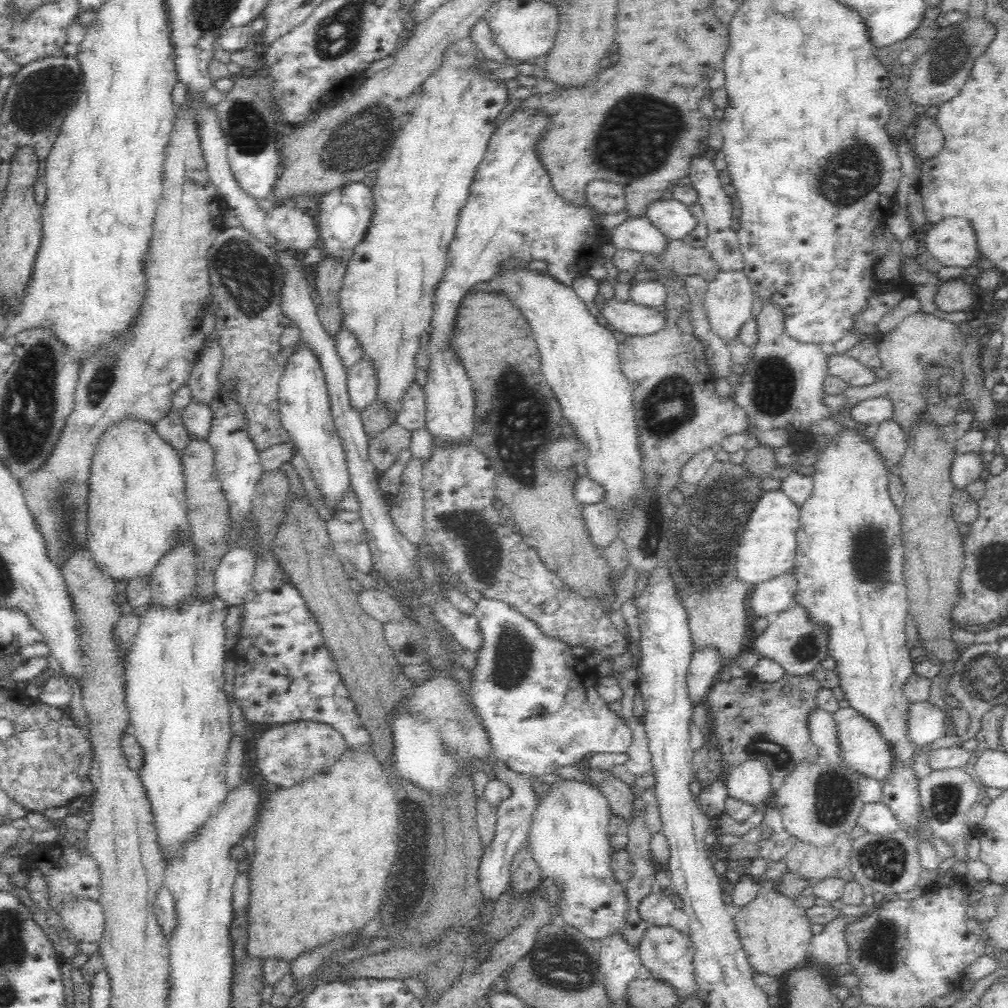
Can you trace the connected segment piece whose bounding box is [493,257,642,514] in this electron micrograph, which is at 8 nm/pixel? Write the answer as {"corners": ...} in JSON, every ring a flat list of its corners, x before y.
{"corners":[[506,257,498,266,497,273,494,275,493,283,497,290,500,290,504,293,509,301,516,306,523,317,530,323,532,330,534,330,533,334,536,334,536,342,538,342,538,350,540,350,540,356,542,356,542,374,544,374,544,378,548,380,548,384,552,386,552,390,554,390,554,394,558,396,558,400,560,400,560,406,562,406,562,412,564,412,564,417,567,418,568,422,570,422,574,427,576,427,576,435,580,435,580,439,584,439,588,445,590,445,590,456,588,456,588,460,586,460,586,468,587,468,587,476,592,480,596,480,600,485,605,487,604,498,602,500,606,501,606,503,610,503,610,505,614,505,616,509,618,509,618,514,621,512,621,508,628,502,631,501,639,492,642,492,642,473,640,473,639,462,641,461,641,456,639,456,638,450,638,441,637,441,637,426,634,418,634,404,633,398,631,395,631,387,630,383,626,381,624,375,620,371,620,360,618,357,619,352,619,344,614,336,613,331,609,331,606,327,600,325,588,308,586,304,576,295,576,292,572,289,572,285,566,285,558,279,552,277,552,275,545,271,536,271,530,270,530,266,528,263,516,263,514,261,514,257]]}

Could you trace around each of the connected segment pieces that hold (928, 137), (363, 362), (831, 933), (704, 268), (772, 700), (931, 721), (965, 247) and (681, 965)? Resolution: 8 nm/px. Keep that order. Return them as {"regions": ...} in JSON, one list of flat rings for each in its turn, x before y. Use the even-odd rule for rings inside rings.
{"regions":[[[934,117,919,121,911,144,918,161,930,160,940,154,942,146,945,146,945,135,940,132,940,126]],[[368,354,347,370,347,387,351,402,361,412,377,398,378,374,377,364]],[[865,913,860,916,839,916,823,925,822,931,811,940,812,951,808,959,829,969,849,963,850,945,846,941,846,928,864,915]],[[680,239,670,240,659,258,678,276,700,275,712,282,722,271,710,251,704,247,692,247]],[[747,673,744,677,732,678,730,682,717,682,712,688,709,690,708,694,704,696,704,703,709,710,709,714,712,717,711,729,713,731,713,745,718,746,718,750,722,756,721,762,726,765,726,769,739,765,741,762,744,762,746,759,760,759,760,761,766,763,768,769,770,769,770,774,772,777,771,780,771,792,772,796,774,792,776,792,783,783,783,778,786,778,787,774,790,774,791,770,795,769,795,766,802,759,810,759,810,761,814,761,819,757,818,747,814,743,812,743,810,738,810,727,808,727,808,718,810,718,810,714,816,710,818,707,818,700,816,696,818,696,818,692,822,690,822,683,814,677,812,674,807,674,804,676,794,676,788,673,776,682,762,682,757,678,754,678,753,674]],[[926,699,907,706,906,738,917,748,945,736,944,713]],[[951,216,928,225,919,236,922,251,938,259,942,266,966,268,978,258,974,227,967,218]],[[672,925,652,926,645,930,642,940,640,940,638,948,639,958,642,965,658,979,666,979,676,987,676,991,680,993,680,998,686,999,687,996,696,994,697,985,695,984,693,959,695,956,695,948,688,935,680,932]]]}

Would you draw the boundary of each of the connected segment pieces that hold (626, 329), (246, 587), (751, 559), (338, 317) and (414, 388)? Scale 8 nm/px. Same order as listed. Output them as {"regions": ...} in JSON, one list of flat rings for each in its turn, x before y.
{"regions":[[[612,298,604,301,599,309,608,324,627,336,654,335,670,325,669,311,659,312,655,308,634,304,628,300,621,302]],[[232,547,217,566,213,590,228,606,242,603,251,592,254,571,255,556,243,548]],[[781,489,762,494,754,514,744,530,735,569,738,578,748,584,758,584,792,569,796,562,796,532,800,526,800,507]],[[323,257,316,270,314,288,320,295,317,315,328,336,338,337,344,328,344,313,340,303,340,290,344,280,346,264,339,264,331,258]],[[415,380,405,388,396,419,400,426,410,431,426,428,425,395,422,386,416,384]]]}

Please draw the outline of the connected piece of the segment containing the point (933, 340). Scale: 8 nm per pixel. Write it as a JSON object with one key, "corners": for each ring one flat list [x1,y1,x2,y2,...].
{"corners":[[921,310,906,316,892,330,882,334,882,340,878,342,878,355,883,363,882,368,888,373,888,378,880,379,878,383,872,385,849,386,840,391,840,396,844,396,842,415,850,418,851,411,864,400,878,397,890,398,895,407,893,421,903,428,907,440,909,426,916,420,920,420,926,410,922,389,929,384,927,379,934,379,934,383,938,385,937,390,942,396,960,396,964,381,962,363,960,363,962,346,963,334,953,322]]}

